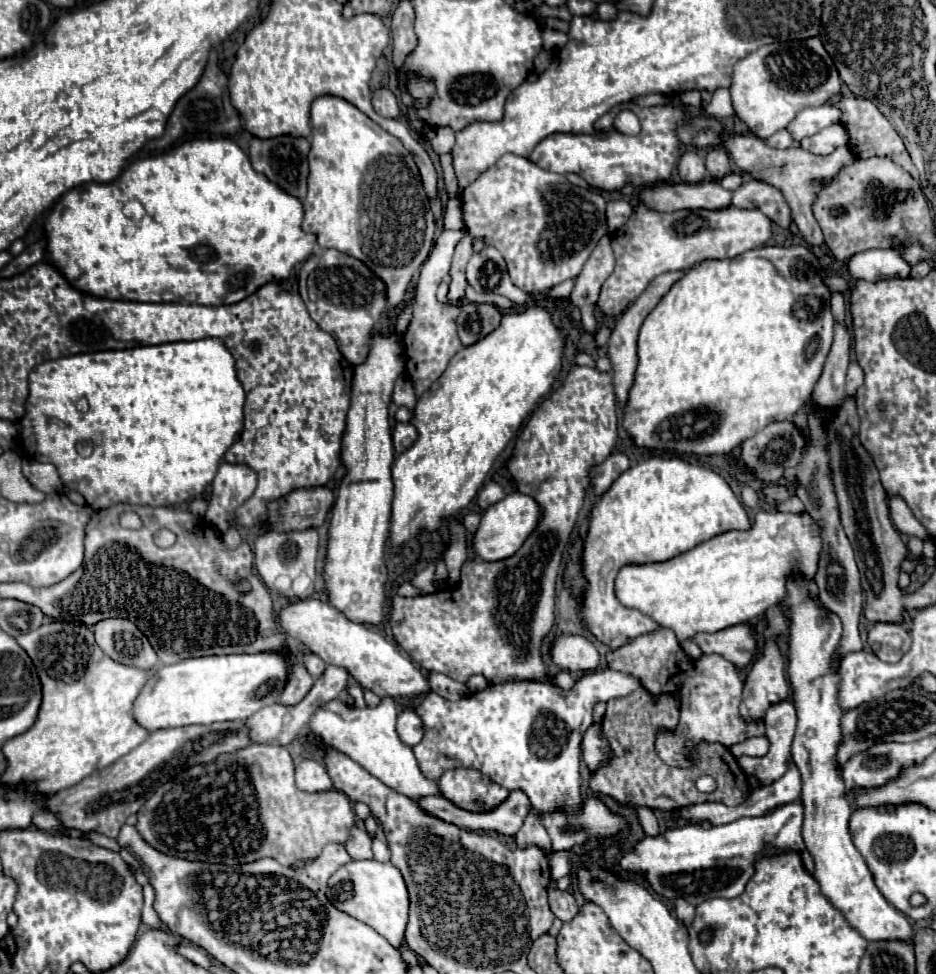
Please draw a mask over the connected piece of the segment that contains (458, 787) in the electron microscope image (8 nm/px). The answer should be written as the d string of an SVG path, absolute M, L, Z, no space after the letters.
M450 769L440 777L438 785L444 799L472 813L488 813L488 809L496 809L508 797L504 787L492 783L476 769Z

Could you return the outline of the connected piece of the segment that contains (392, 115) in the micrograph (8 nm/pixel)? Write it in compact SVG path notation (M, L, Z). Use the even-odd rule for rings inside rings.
M378 89L372 97L372 103L374 103L374 111L382 117L388 117L388 119L396 119L400 115L400 107L398 107L398 101L394 97L394 93L390 89Z

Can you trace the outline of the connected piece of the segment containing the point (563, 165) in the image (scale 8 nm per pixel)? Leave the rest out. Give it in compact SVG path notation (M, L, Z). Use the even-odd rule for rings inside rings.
M622 103L602 115L594 129L604 133L606 137L596 135L564 135L554 133L540 141L530 155L530 161L540 169L548 169L552 173L582 173L582 179L600 191L620 191L626 185L636 189L654 187L658 183L668 183L672 171L680 159L682 141L676 137L676 129L680 125L688 125L684 113L678 107L662 105L662 107L640 107L636 103ZM620 111L634 111L640 119L642 131L638 135L624 135L614 127L614 117Z

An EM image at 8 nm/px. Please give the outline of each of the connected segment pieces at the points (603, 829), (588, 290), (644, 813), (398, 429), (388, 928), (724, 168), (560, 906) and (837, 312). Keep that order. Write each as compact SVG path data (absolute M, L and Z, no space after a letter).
M598 797L586 799L582 811L574 817L552 813L540 815L540 819L552 839L552 853L578 847L586 841L588 835L594 835L598 839L616 835L626 825L624 817L610 813Z
M604 235L598 241L592 255L588 257L584 269L576 277L576 285L570 293L570 301L582 311L582 323L588 331L596 329L596 319L592 319L592 313L594 313L602 283L614 271L614 263L616 261L614 261L614 253L610 247L610 237Z
M634 807L634 813L636 813L636 817L638 817L638 821L640 821L646 835L658 835L660 833L658 819L648 807Z
M396 423L394 431L392 431L392 443L394 443L394 451L396 455L400 455L402 451L406 451L414 439L416 439L416 427L410 423Z
M350 861L348 865L342 865L328 879L326 897L328 901L332 901L332 905L336 905L336 909L376 929L394 947L402 945L404 929L408 921L408 891L400 871L392 863Z
M712 149L706 155L706 171L714 177L714 179L722 179L726 177L732 169L730 169L730 157L724 149Z
M548 889L548 903L552 913L560 921L570 921L578 913L576 899L570 895L570 891L560 891L560 889Z
M832 295L830 299L830 307L832 307L832 315L836 317L836 321L844 323L844 299L842 295Z

